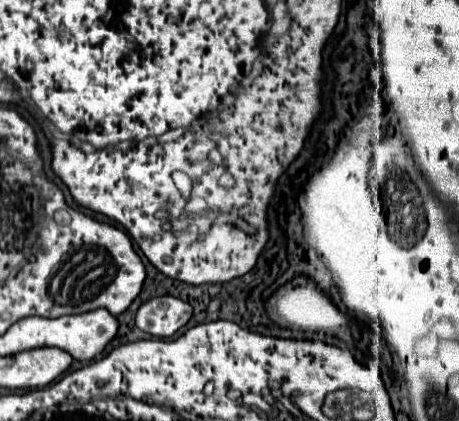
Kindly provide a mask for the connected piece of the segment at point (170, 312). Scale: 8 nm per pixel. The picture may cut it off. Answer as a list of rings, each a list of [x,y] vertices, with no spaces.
[[[153,297],[137,311],[137,327],[153,337],[173,337],[191,319],[191,305],[177,297]]]

